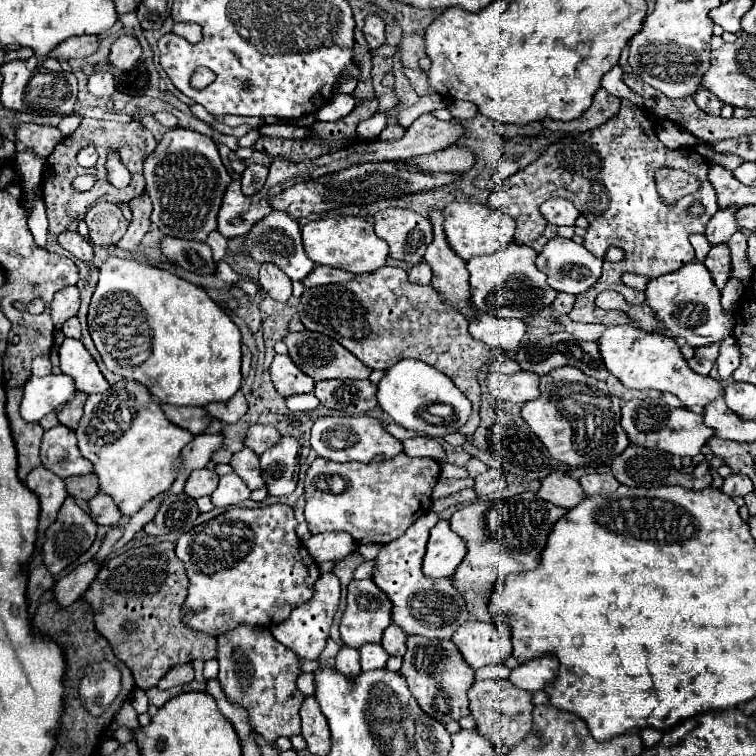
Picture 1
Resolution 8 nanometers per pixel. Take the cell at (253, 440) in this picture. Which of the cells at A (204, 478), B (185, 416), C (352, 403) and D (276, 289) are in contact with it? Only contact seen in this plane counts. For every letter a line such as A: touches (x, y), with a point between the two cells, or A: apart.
A: apart
B: apart
C: apart
D: apart

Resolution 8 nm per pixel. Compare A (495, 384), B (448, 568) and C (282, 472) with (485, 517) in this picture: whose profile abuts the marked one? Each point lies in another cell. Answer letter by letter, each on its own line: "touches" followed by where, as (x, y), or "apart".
A: apart
B: touches (463, 540)
C: apart

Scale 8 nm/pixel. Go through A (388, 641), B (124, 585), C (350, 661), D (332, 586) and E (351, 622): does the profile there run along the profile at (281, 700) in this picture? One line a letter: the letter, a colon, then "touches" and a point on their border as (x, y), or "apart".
A: apart
B: touches (216, 646)
C: apart
D: touches (282, 644)
E: apart

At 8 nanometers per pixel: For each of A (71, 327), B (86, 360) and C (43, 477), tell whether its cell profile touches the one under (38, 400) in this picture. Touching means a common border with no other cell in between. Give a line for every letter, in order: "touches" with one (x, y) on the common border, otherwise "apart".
A: apart
B: touches (71, 379)
C: apart

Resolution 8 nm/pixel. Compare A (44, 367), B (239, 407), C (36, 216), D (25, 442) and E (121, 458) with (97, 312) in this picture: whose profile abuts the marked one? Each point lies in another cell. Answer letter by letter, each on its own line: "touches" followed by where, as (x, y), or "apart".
A: apart
B: touches (221, 400)
C: apart
D: apart
E: touches (146, 387)

